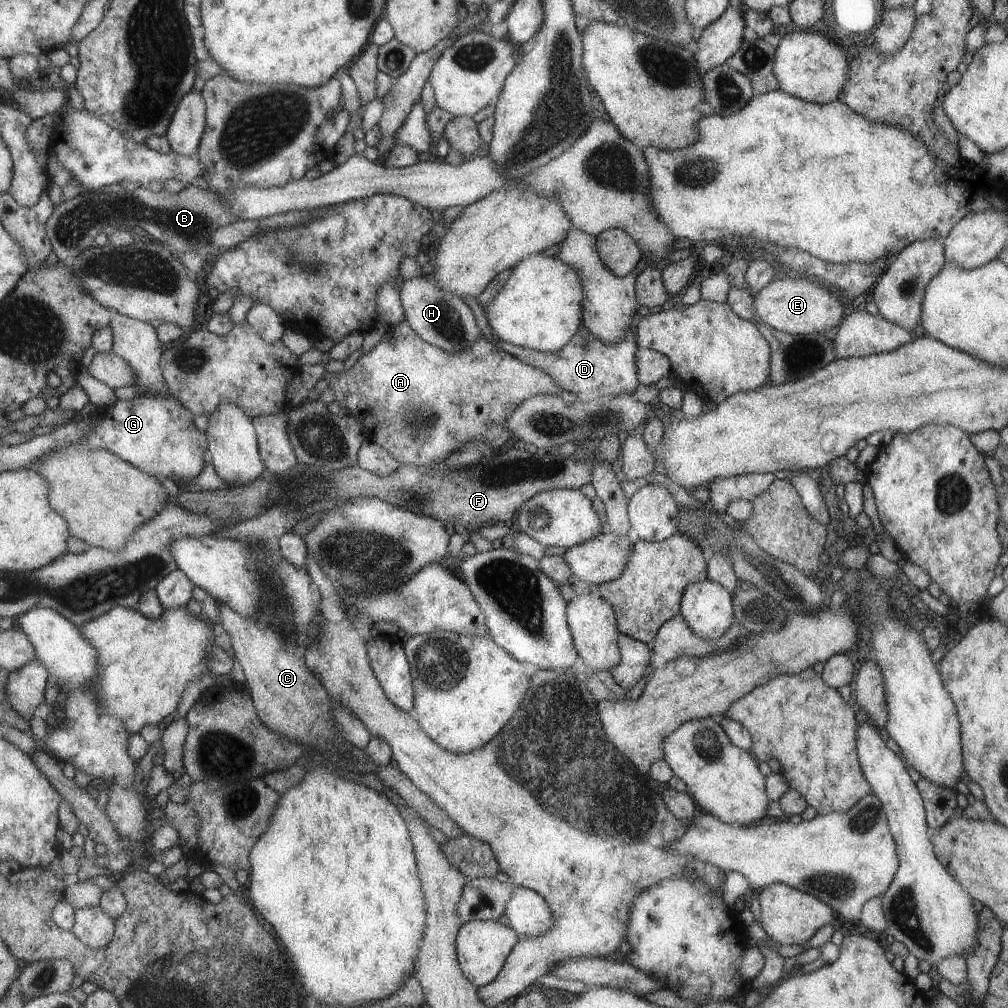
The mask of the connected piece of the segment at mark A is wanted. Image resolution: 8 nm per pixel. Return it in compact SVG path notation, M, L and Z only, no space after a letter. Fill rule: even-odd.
M405 320L387 326L379 343L361 355L353 368L335 374L324 371L321 378L328 382L327 389L345 415L361 424L365 436L391 454L400 465L409 467L437 466L471 440L487 442L491 448L497 448L511 437L505 422L515 406L535 394L555 395L561 391L545 372L521 363L485 338L477 338L473 346L461 354L451 354L421 341Z

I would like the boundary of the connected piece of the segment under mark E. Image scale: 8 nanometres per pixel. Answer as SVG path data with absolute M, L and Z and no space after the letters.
M793 276L781 277L768 283L757 293L753 300L753 310L757 314L756 324L769 326L771 330L789 335L805 335L811 332L827 332L829 328L837 326L843 308L837 298L833 298L827 290L819 288L817 284L809 282L807 278Z

